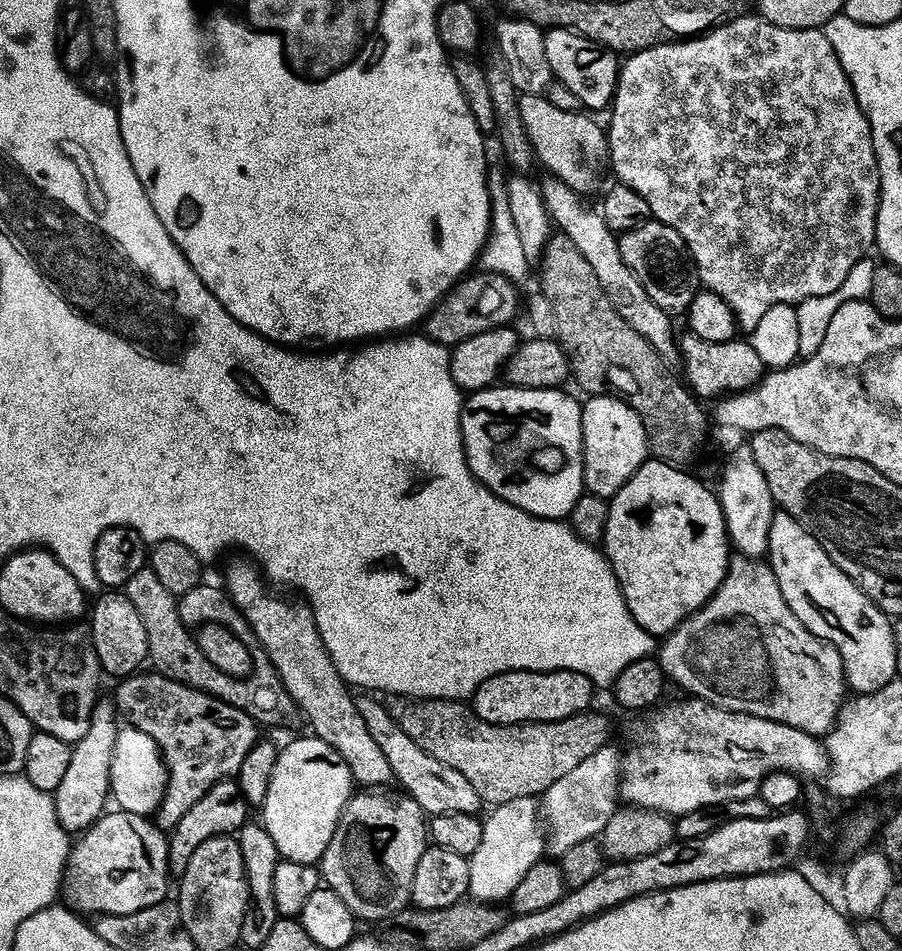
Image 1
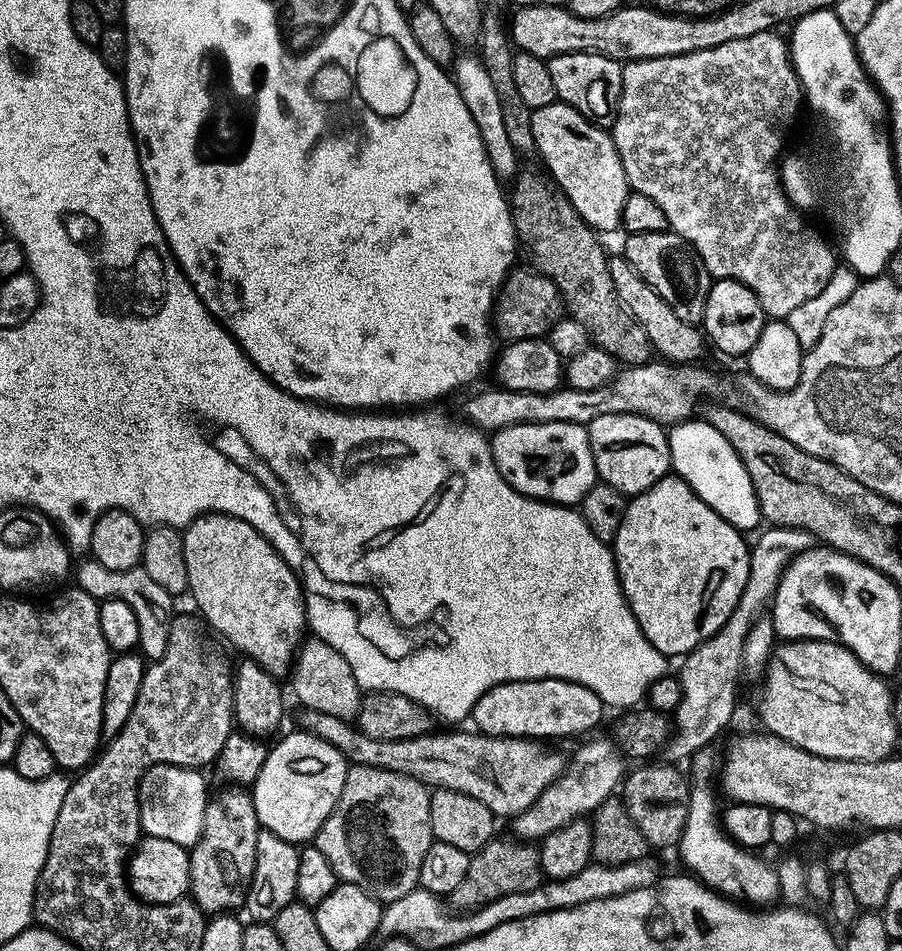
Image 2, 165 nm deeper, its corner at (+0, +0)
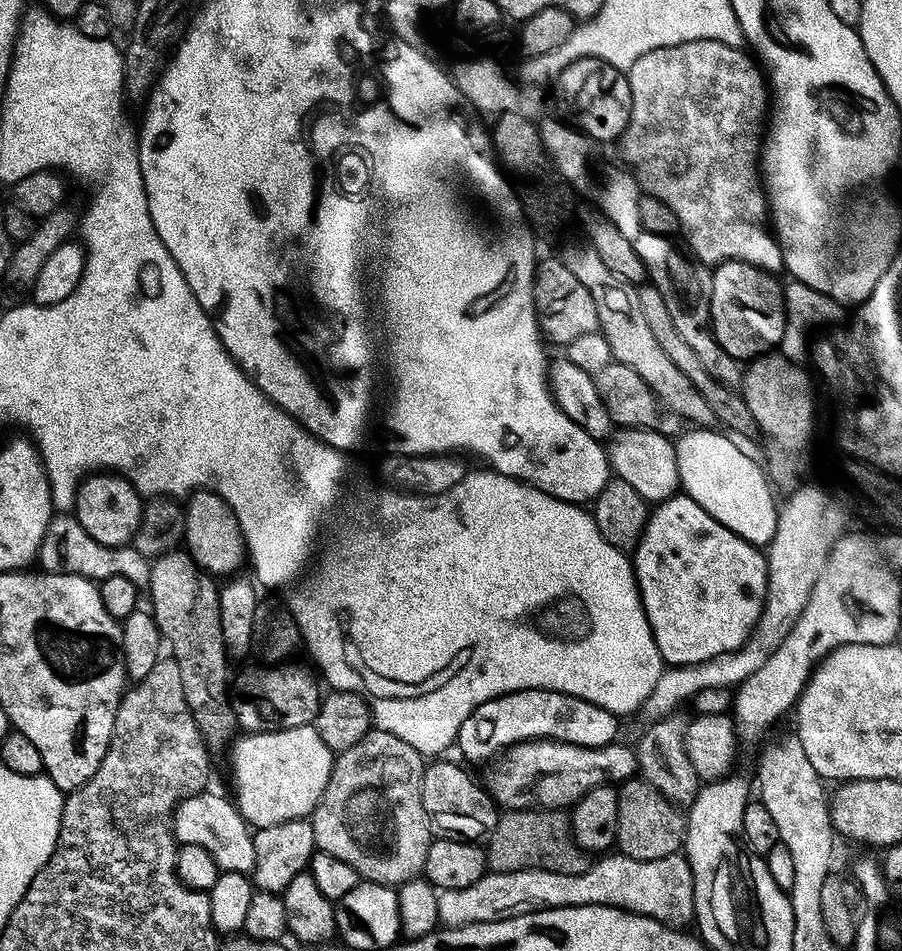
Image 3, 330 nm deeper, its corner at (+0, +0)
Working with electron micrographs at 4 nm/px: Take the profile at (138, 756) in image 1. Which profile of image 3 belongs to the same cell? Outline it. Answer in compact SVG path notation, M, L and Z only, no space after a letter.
M205 790L189 796L179 805L174 816L174 831L181 845L202 846L214 858L221 872L251 873L254 866L254 842L247 820L231 799Z

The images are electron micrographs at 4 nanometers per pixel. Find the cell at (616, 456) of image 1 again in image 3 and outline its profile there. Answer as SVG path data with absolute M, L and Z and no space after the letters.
M620 428L613 431L606 444L608 467L615 479L630 482L643 500L659 502L677 495L680 485L676 446L669 437L645 428Z

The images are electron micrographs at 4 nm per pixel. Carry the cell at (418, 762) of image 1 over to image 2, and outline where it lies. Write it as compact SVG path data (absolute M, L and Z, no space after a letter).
M319 638L305 639L300 645L292 665L290 681L292 692L301 700L301 705L310 710L322 710L322 714L334 714L334 718L355 721L360 712L362 689L350 670L350 662L334 650L325 640Z

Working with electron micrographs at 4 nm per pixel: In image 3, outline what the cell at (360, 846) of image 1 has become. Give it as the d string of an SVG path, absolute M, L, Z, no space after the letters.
M379 730L367 732L362 742L354 742L350 750L339 753L332 762L330 782L326 782L326 790L322 790L322 798L310 817L317 849L342 858L342 862L354 866L361 878L374 884L399 886L417 879L423 873L426 850L430 850L434 839L426 806L422 806L425 763L425 757L410 742L402 742L402 738Z

